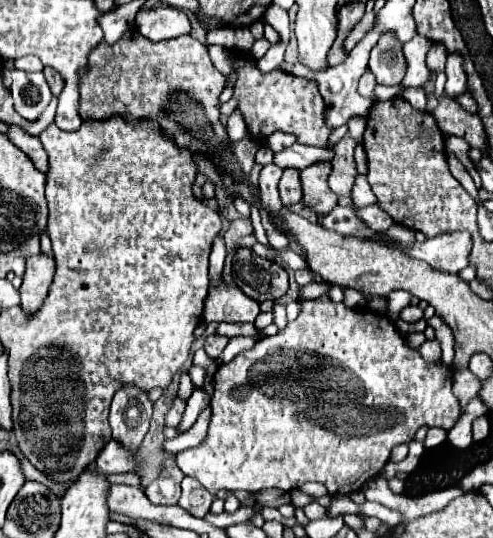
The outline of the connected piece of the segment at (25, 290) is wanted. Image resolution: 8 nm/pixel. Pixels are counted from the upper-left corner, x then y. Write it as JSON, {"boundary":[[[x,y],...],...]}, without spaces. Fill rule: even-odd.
{"boundary":[[[39,254],[27,258],[27,270],[23,276],[23,284],[19,288],[21,308],[25,310],[27,316],[33,316],[43,306],[43,300],[49,294],[53,272],[55,272],[55,262],[51,256]]]}

